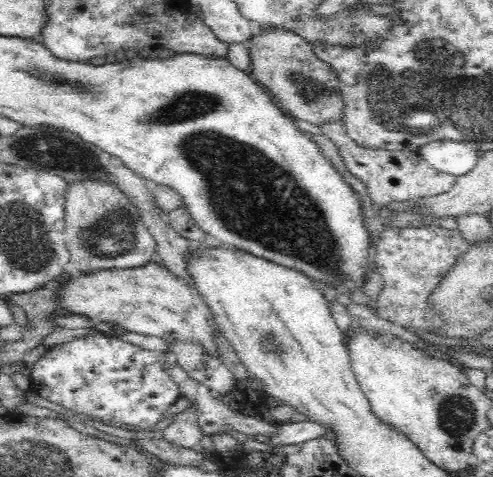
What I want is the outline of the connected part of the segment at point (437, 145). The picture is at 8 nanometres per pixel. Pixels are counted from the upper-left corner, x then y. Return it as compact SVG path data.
M436 139L416 150L433 169L459 177L476 166L476 148L459 140Z

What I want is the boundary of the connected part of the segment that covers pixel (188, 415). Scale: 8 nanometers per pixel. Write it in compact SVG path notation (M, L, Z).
M192 403L193 406L173 416L172 424L163 430L164 440L176 446L192 448L203 437L197 417L197 406Z

